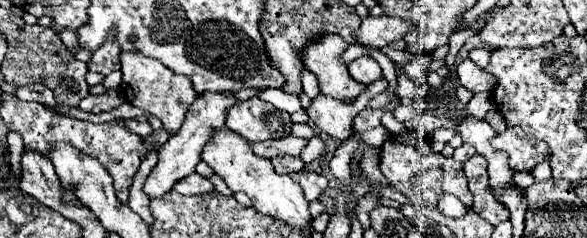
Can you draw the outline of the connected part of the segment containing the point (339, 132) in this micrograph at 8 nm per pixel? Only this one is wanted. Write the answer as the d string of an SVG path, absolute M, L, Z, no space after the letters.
M381 78L379 82L375 80L353 104L337 104L337 100L331 100L331 98L325 98L323 94L317 96L307 114L311 118L311 122L325 134L329 134L331 138L337 138L337 140L347 140L351 136L351 122L353 118L363 110L367 108L367 104L377 96L381 94L383 90L387 90L389 82L385 78Z

